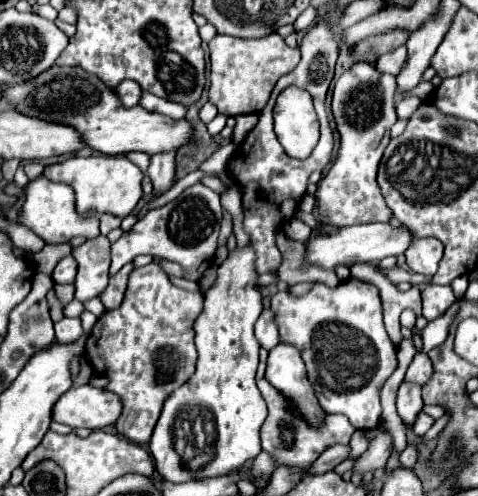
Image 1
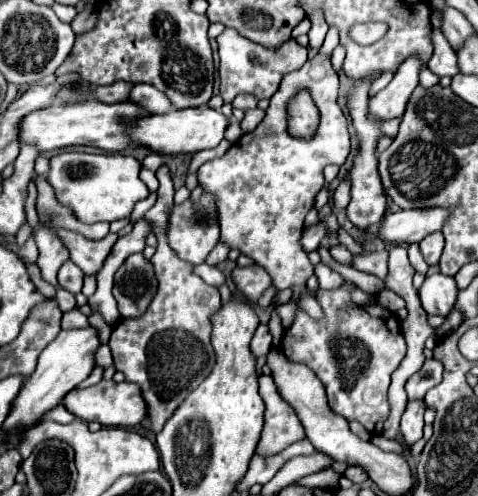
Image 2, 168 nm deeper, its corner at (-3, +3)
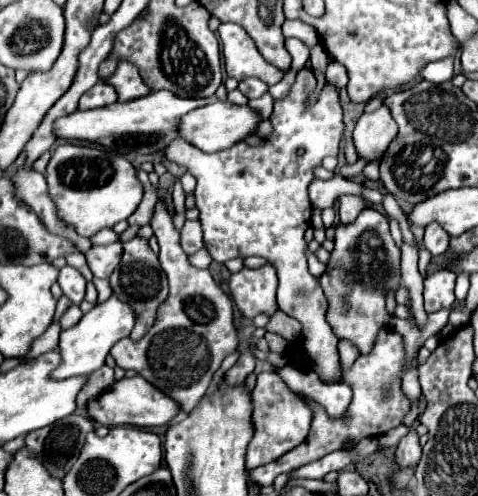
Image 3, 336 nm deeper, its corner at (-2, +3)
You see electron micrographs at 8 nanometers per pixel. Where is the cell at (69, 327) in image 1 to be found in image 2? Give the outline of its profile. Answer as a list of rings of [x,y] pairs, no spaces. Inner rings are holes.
[[[77,307],[67,311],[67,313],[63,313],[61,329],[83,329],[83,327],[89,327],[89,321]]]

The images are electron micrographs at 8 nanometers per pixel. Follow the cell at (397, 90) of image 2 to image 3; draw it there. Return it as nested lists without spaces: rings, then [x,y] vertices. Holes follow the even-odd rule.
[[[384,105],[376,109],[374,113],[364,113],[354,129],[354,145],[360,159],[366,159],[368,163],[380,161],[390,145],[390,141],[396,137],[398,127],[392,121],[392,115]]]

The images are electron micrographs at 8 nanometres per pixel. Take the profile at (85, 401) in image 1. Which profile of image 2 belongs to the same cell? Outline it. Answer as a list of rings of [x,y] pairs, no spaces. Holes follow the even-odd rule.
[[[99,381],[87,389],[73,389],[69,395],[63,397],[63,405],[75,417],[91,423],[99,421],[107,427],[135,427],[145,419],[145,401],[141,391],[133,383],[115,383],[115,381]]]

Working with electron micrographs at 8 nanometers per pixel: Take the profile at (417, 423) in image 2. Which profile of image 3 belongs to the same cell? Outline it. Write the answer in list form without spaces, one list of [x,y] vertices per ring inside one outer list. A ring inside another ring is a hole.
[[[410,431],[398,443],[394,463],[396,463],[398,469],[408,469],[408,467],[414,469],[418,465],[418,461],[420,461],[420,455],[422,455],[422,447],[418,443],[418,435],[416,435],[416,431]]]

